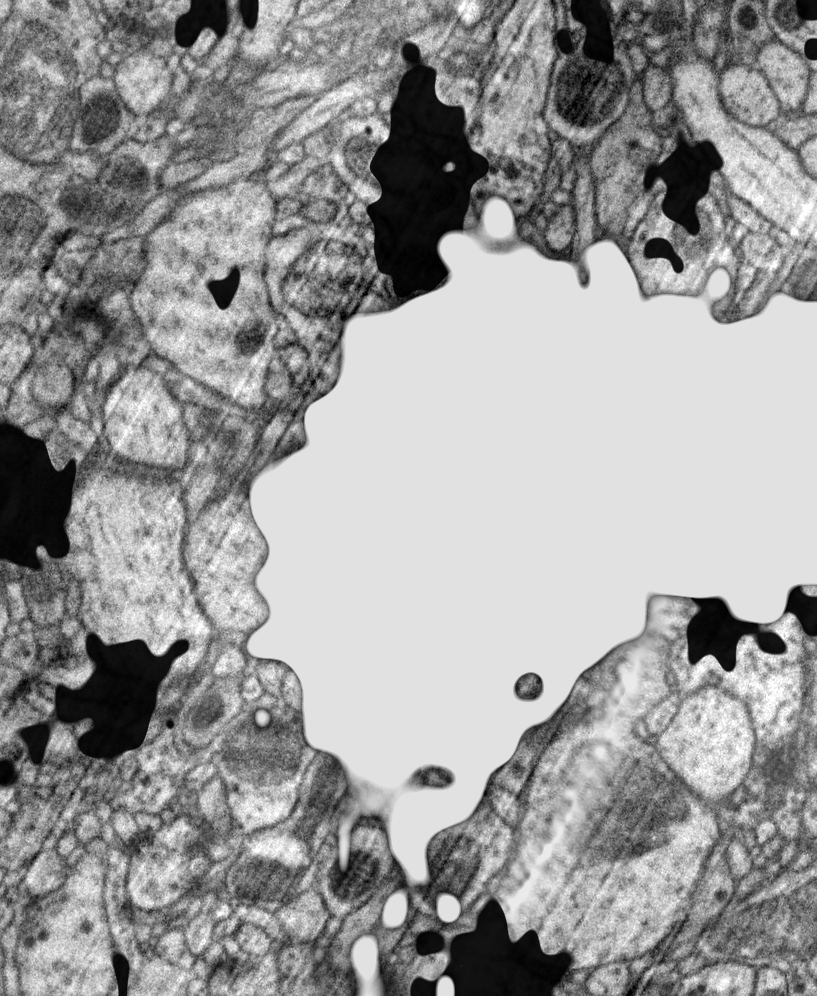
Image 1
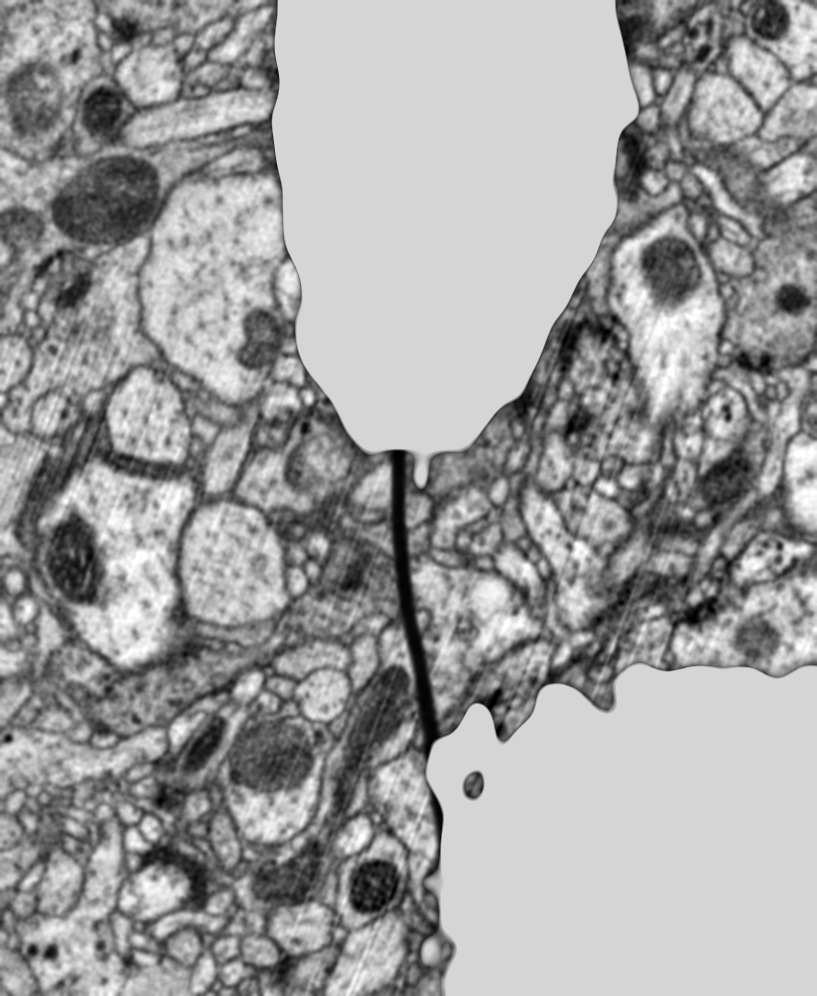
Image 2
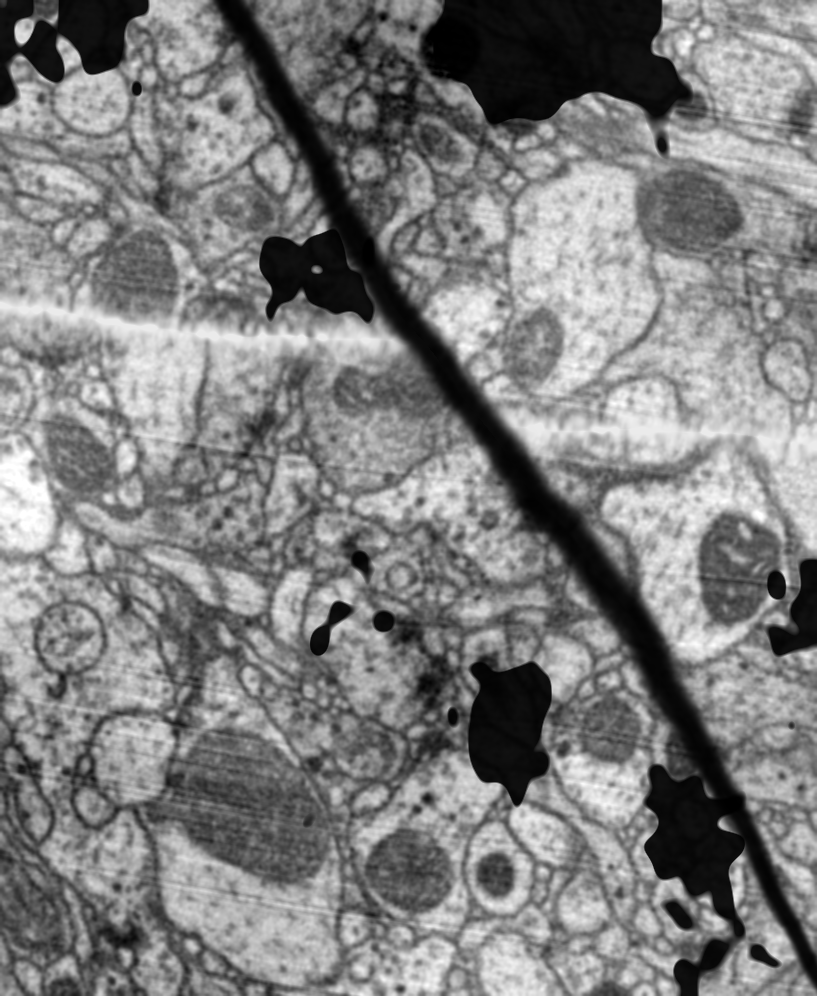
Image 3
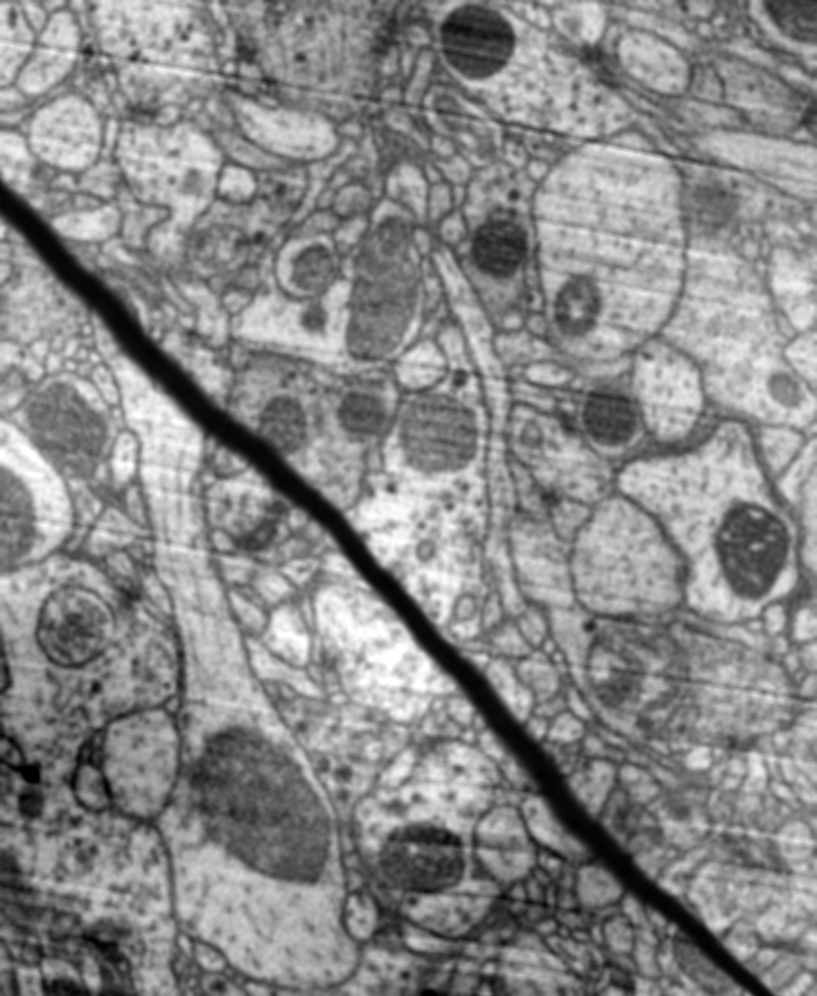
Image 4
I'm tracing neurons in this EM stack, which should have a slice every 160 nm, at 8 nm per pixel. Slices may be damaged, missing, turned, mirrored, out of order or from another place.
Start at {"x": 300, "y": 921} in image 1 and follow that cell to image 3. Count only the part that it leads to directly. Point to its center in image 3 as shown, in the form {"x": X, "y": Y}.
{"x": 580, "y": 908}

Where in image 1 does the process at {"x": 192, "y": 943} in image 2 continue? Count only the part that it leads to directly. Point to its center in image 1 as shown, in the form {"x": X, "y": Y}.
{"x": 170, "y": 947}

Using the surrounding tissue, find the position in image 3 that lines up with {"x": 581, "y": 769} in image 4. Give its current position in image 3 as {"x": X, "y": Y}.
{"x": 650, "y": 725}

